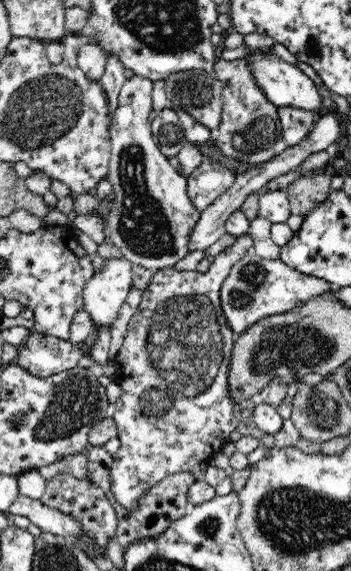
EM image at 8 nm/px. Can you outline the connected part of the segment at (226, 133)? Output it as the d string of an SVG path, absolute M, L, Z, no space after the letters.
M219 60L214 64L214 74L223 84L222 119L216 145L229 158L258 164L280 155L288 146L282 135L281 121L277 107L263 95L263 91L253 81L247 60Z

